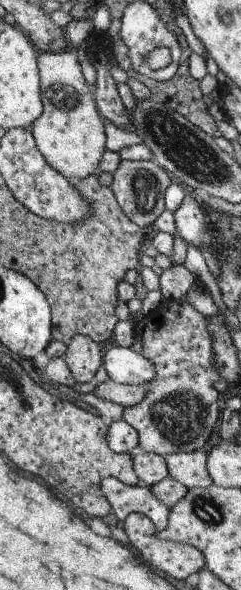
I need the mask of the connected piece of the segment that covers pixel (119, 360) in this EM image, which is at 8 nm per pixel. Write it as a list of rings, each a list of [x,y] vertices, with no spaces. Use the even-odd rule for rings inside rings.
[[[112,347],[103,356],[103,366],[110,380],[122,385],[148,385],[155,376],[155,365],[132,348]]]

